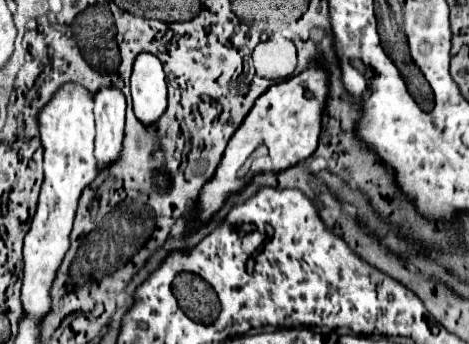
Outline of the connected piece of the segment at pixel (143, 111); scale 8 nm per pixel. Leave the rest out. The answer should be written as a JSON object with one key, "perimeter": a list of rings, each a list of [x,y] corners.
{"perimeter":[[[139,54],[131,74],[133,112],[145,126],[155,124],[167,108],[167,82],[157,56]]]}

